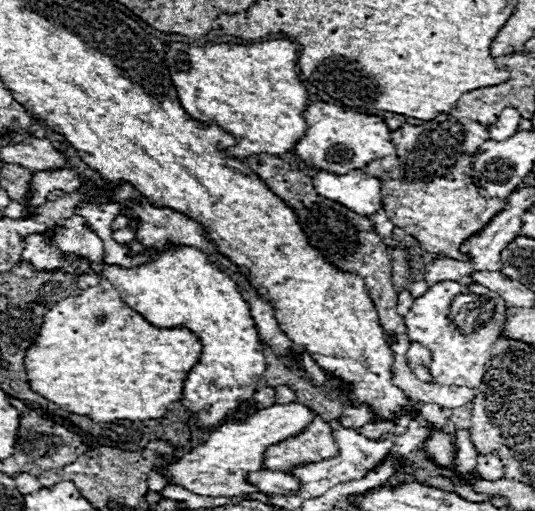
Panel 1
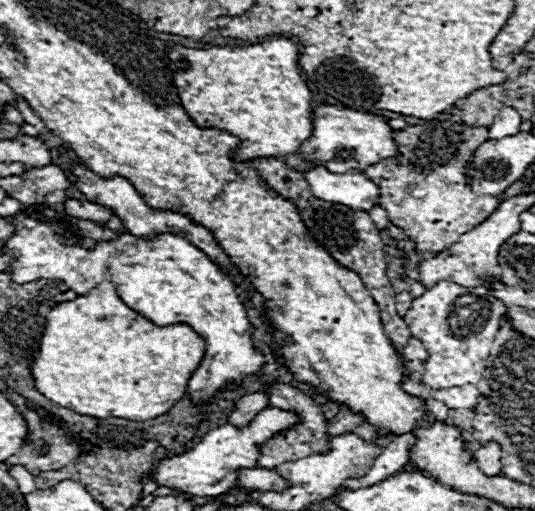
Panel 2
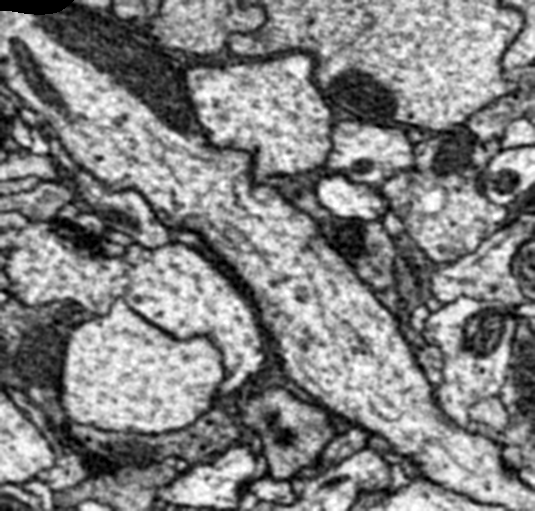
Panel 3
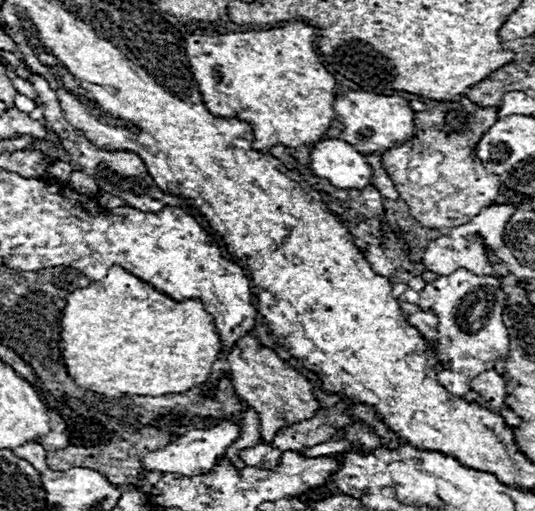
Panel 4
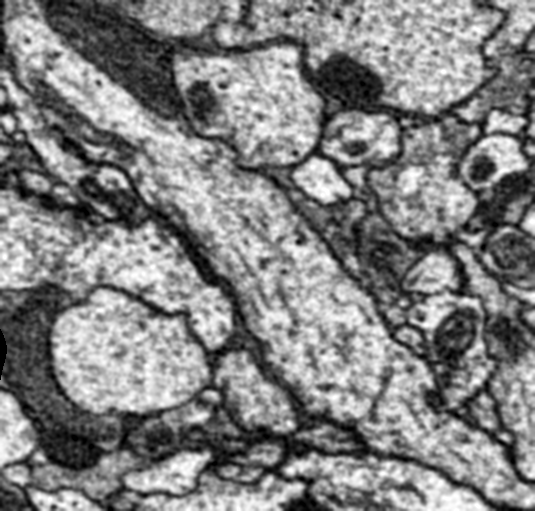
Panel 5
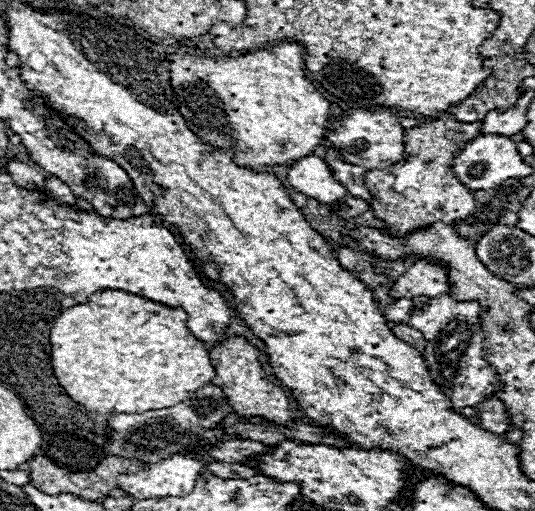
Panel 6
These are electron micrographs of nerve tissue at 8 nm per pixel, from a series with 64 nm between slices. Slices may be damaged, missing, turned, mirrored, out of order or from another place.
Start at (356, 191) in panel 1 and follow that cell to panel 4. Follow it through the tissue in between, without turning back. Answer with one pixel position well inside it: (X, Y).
(336, 161)

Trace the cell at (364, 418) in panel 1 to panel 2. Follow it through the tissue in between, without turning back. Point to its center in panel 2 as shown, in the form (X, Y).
(345, 421)

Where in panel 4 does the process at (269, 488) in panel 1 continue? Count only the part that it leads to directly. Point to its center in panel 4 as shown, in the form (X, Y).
(263, 456)

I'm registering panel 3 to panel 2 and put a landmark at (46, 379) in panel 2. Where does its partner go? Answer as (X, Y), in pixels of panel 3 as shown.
(65, 397)

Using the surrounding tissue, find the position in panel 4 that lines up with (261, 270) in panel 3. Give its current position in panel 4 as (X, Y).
(258, 237)

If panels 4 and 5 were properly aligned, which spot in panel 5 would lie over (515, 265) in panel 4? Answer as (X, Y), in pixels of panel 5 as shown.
(501, 282)

